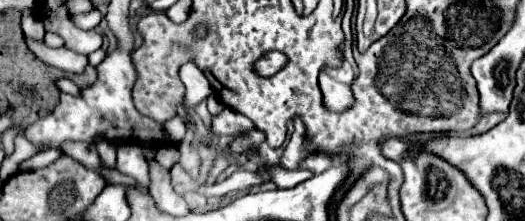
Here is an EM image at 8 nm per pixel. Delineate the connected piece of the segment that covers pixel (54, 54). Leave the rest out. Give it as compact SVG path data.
M26 37L26 45L46 65L58 67L62 71L74 71L74 73L82 73L86 69L86 57L80 53L74 53L66 47L50 49L44 45L44 41L32 41L30 37Z

